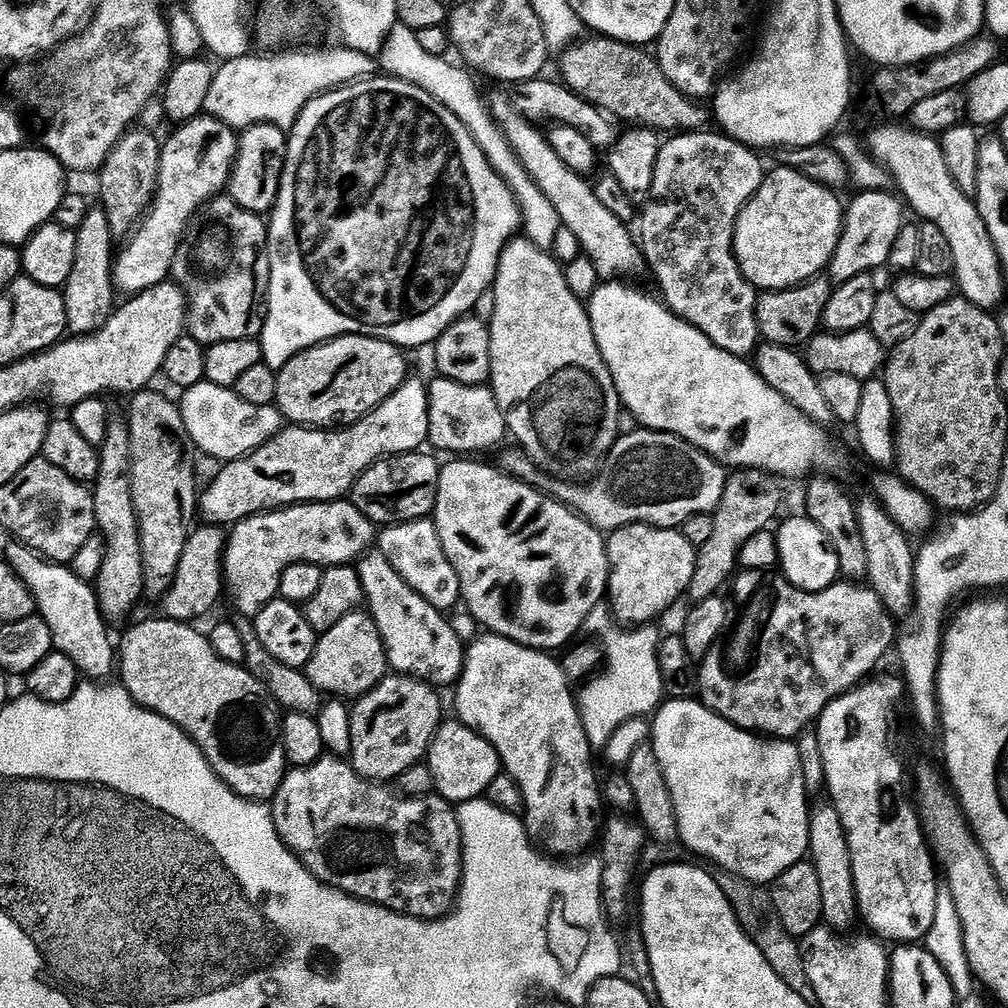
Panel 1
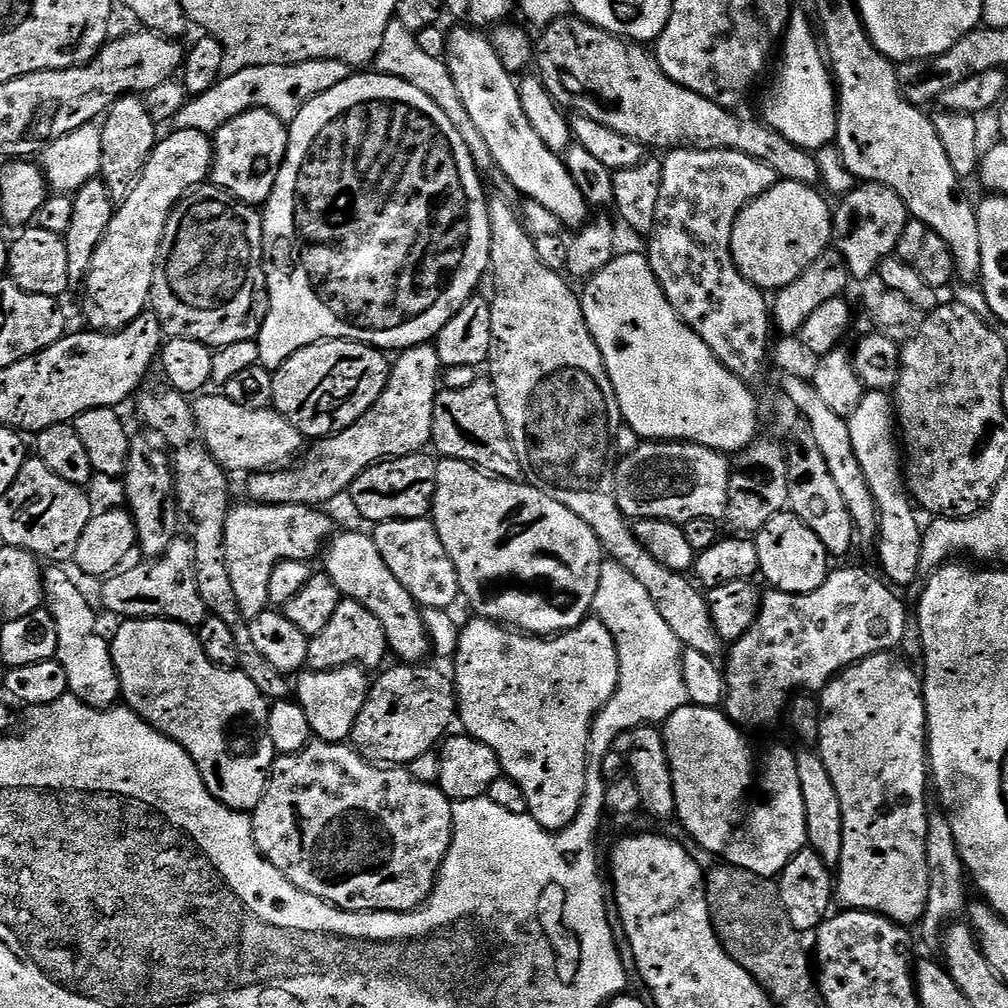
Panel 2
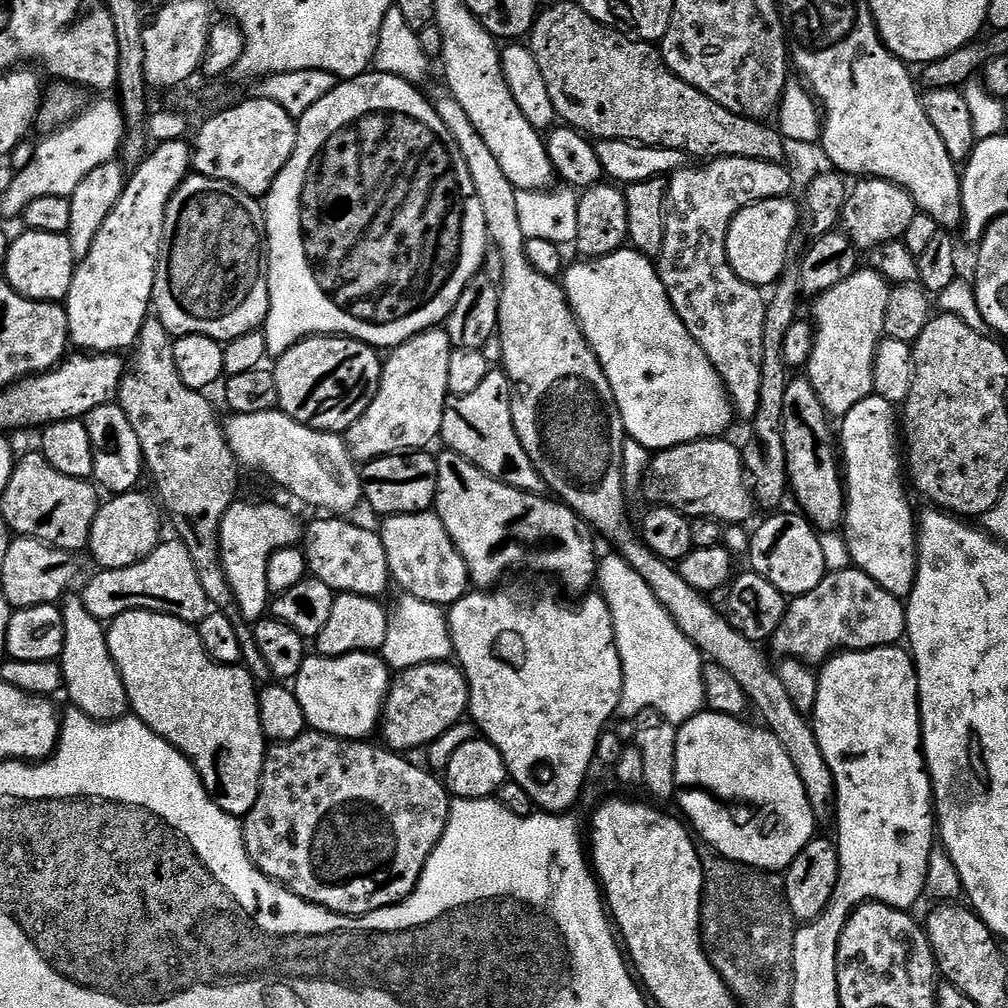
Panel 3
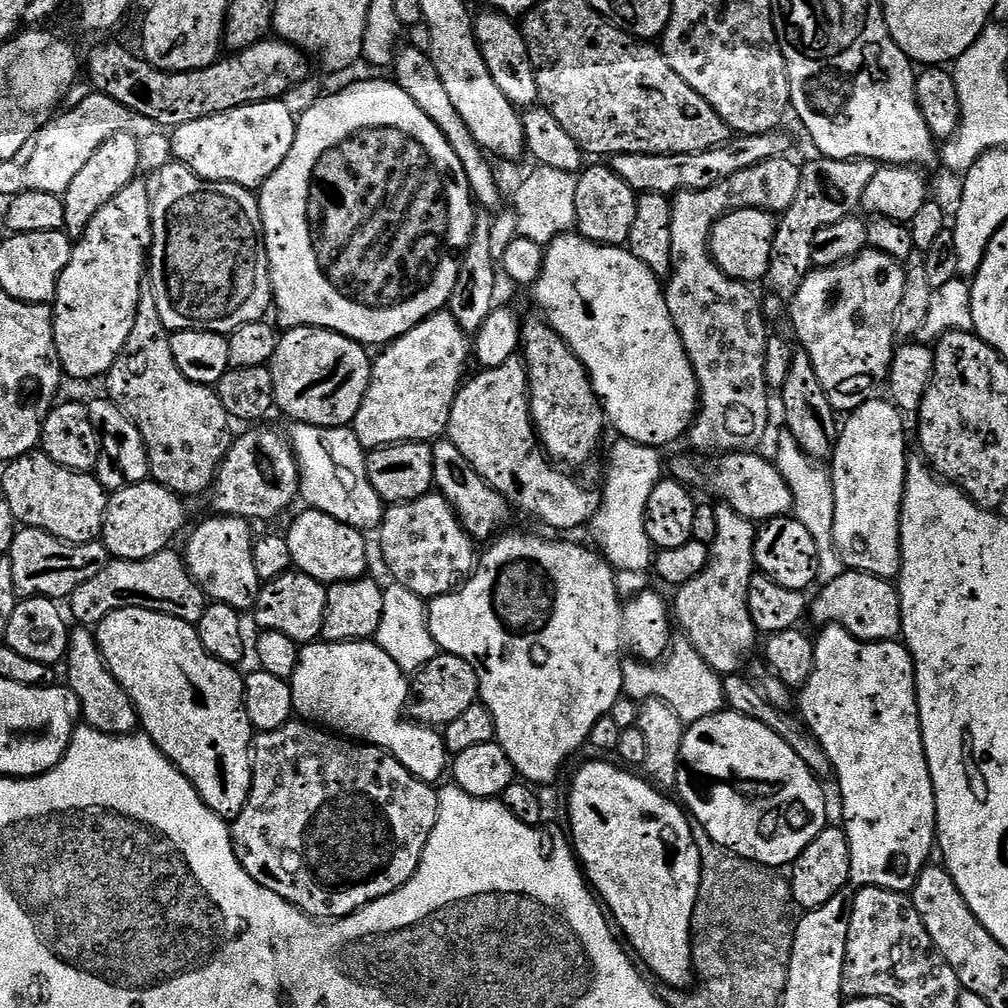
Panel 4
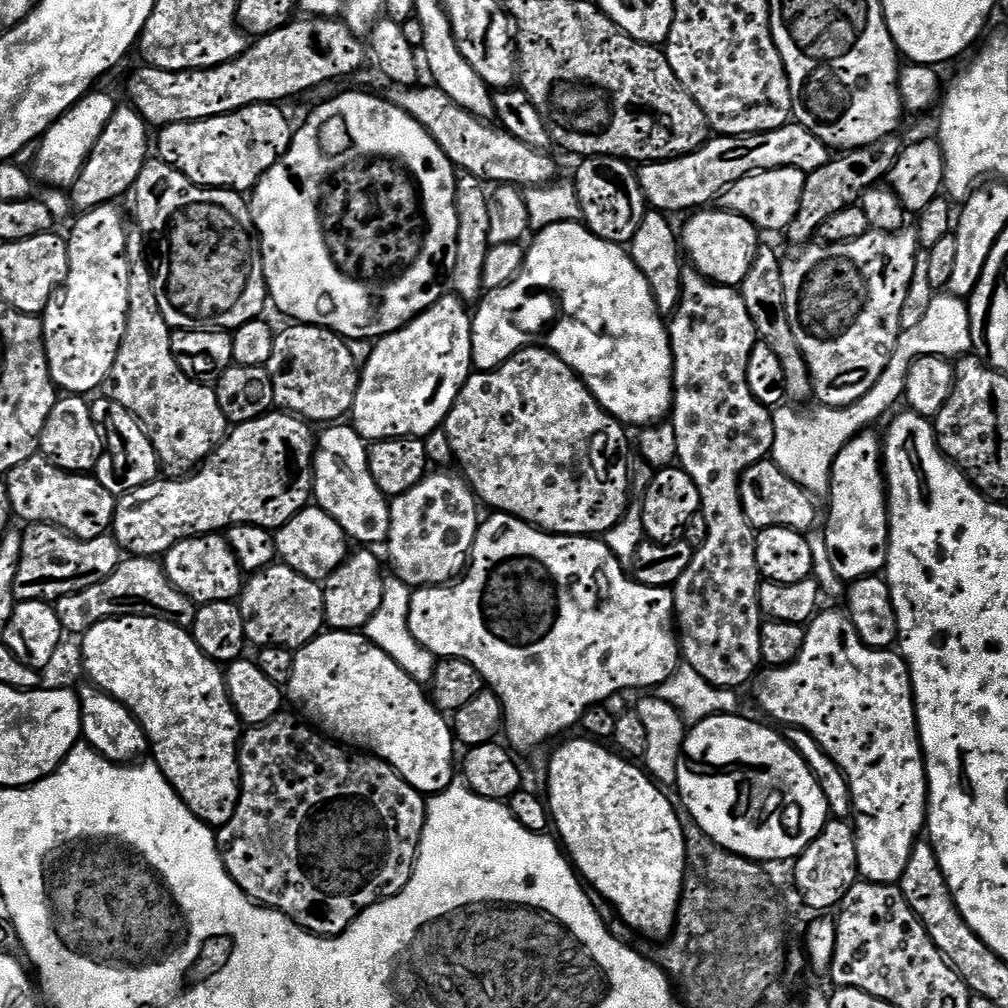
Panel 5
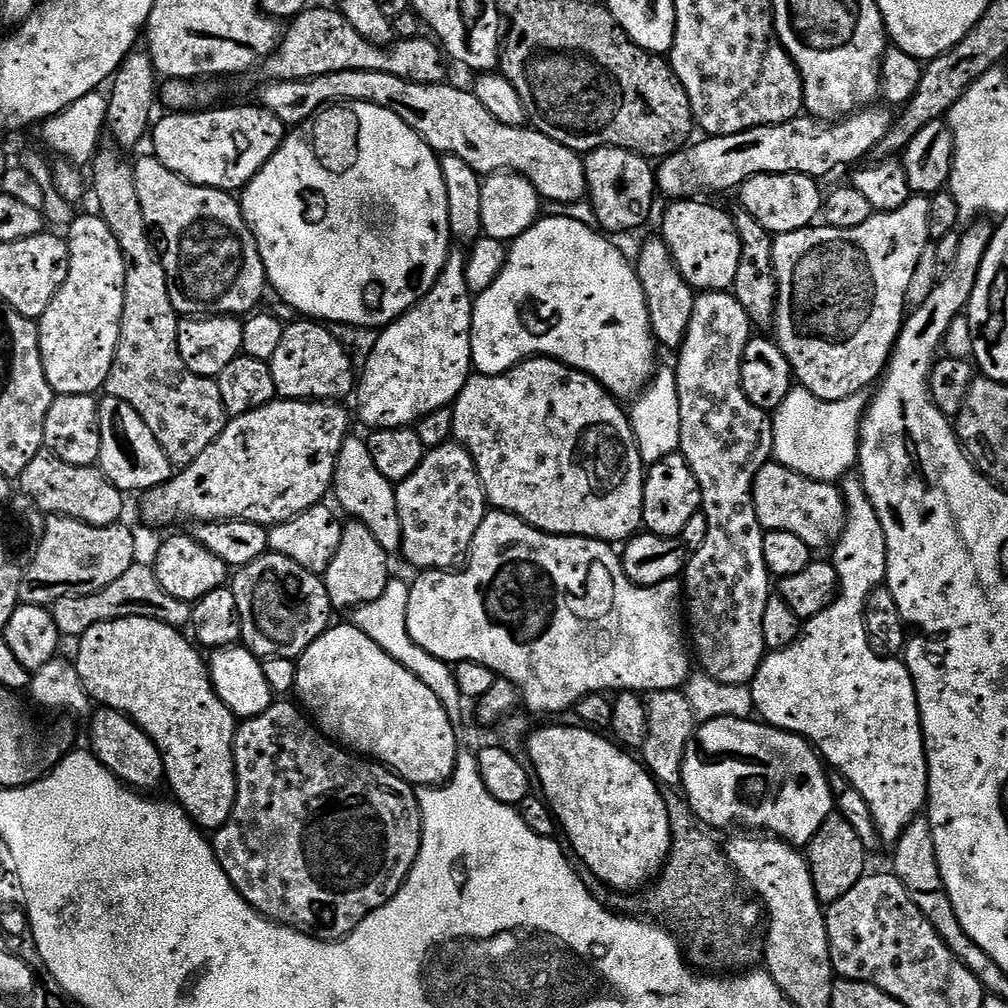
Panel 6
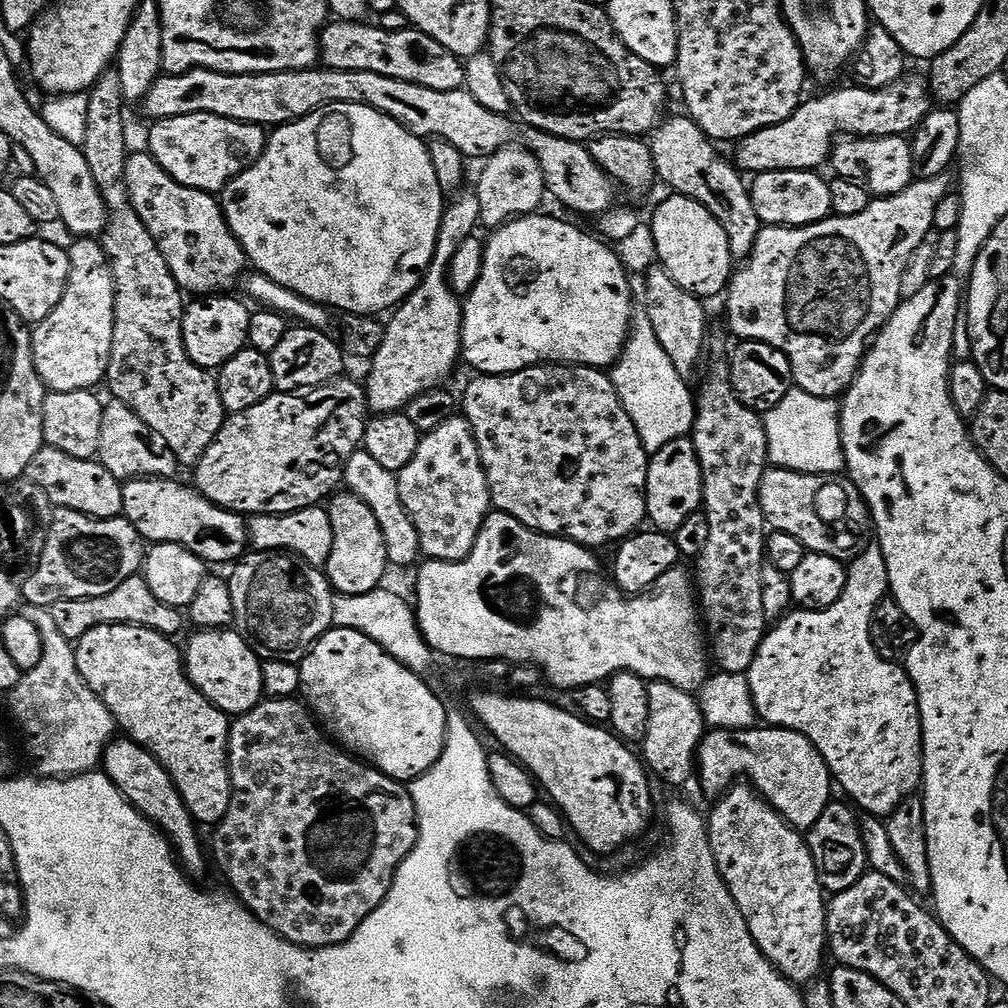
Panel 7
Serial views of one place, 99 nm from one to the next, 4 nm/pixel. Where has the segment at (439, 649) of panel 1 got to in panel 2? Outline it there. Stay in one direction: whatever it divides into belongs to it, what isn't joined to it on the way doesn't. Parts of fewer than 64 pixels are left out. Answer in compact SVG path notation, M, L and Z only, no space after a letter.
M344 532L335 537L327 545L326 555L323 557L326 567L326 575L334 582L334 586L338 586L341 597L357 600L362 606L366 606L366 610L370 610L370 614L374 614L374 618L378 618L378 622L382 622L382 630L388 639L388 647L393 657L397 656L397 661L403 662L408 666L416 666L430 656L430 641L428 638L428 627L424 624L424 613L416 600L404 589L402 582L398 582L398 578L394 578L394 574L390 574L390 566L386 566L386 562L382 562L382 554L378 554L378 546L372 541L371 535L363 536L360 532Z

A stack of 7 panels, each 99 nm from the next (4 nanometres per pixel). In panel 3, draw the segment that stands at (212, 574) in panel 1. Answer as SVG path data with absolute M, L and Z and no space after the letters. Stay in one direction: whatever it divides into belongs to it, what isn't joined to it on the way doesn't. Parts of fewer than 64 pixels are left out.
M179 538L165 539L145 560L125 568L105 568L85 586L82 599L86 610L102 622L110 622L123 612L157 612L178 618L193 626L206 618L210 605L202 582L198 582L198 570L194 570L194 558Z

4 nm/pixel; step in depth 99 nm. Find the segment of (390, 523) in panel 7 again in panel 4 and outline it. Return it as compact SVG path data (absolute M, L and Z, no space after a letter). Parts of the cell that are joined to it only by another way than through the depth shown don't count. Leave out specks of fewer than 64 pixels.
M293 423L290 443L296 454L296 465L300 468L300 496L308 508L316 508L322 514L330 514L330 518L338 518L338 522L346 522L346 526L354 526L361 530L379 529L384 521L386 505L380 495L370 486L366 450L358 442L355 431L347 428L319 428L313 424Z

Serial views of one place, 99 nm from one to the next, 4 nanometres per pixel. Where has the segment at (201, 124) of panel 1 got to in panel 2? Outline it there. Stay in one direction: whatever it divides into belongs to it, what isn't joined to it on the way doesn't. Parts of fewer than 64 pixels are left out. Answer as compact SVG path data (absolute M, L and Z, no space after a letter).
M181 127L175 131L157 143L136 188L113 211L110 226L94 254L92 269L86 277L88 296L100 311L88 316L93 329L125 328L132 320L144 315L150 304L152 279L158 271L164 228L170 214L189 193L209 179L214 155L213 137L206 132Z

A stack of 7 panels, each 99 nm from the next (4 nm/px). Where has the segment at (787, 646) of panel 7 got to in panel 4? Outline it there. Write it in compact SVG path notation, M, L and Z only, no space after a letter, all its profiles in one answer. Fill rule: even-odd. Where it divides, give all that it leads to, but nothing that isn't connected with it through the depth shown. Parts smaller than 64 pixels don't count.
M869 398L865 404L856 407L845 419L848 421L845 424L843 421L836 438L830 461L834 490L834 546L845 569L895 581L900 575L900 507L904 501L910 449L904 437L905 417L900 409L887 399L876 399ZM829 624L819 629L820 637L815 637L814 643L814 670L808 681L798 692L798 704L800 700L799 719L805 728L811 732L812 737L826 750L826 758L830 758L835 783L840 783L840 804L844 807L844 821L842 827L848 839L850 850L850 874L849 881L857 889L861 888L885 888L891 892L911 893L914 882L920 871L929 863L928 855L934 852L936 844L936 799L934 798L934 786L928 769L928 759L924 753L924 739L920 729L920 707L916 701L916 667L912 656L903 643L896 640L878 640L869 642L854 638L840 624Z

